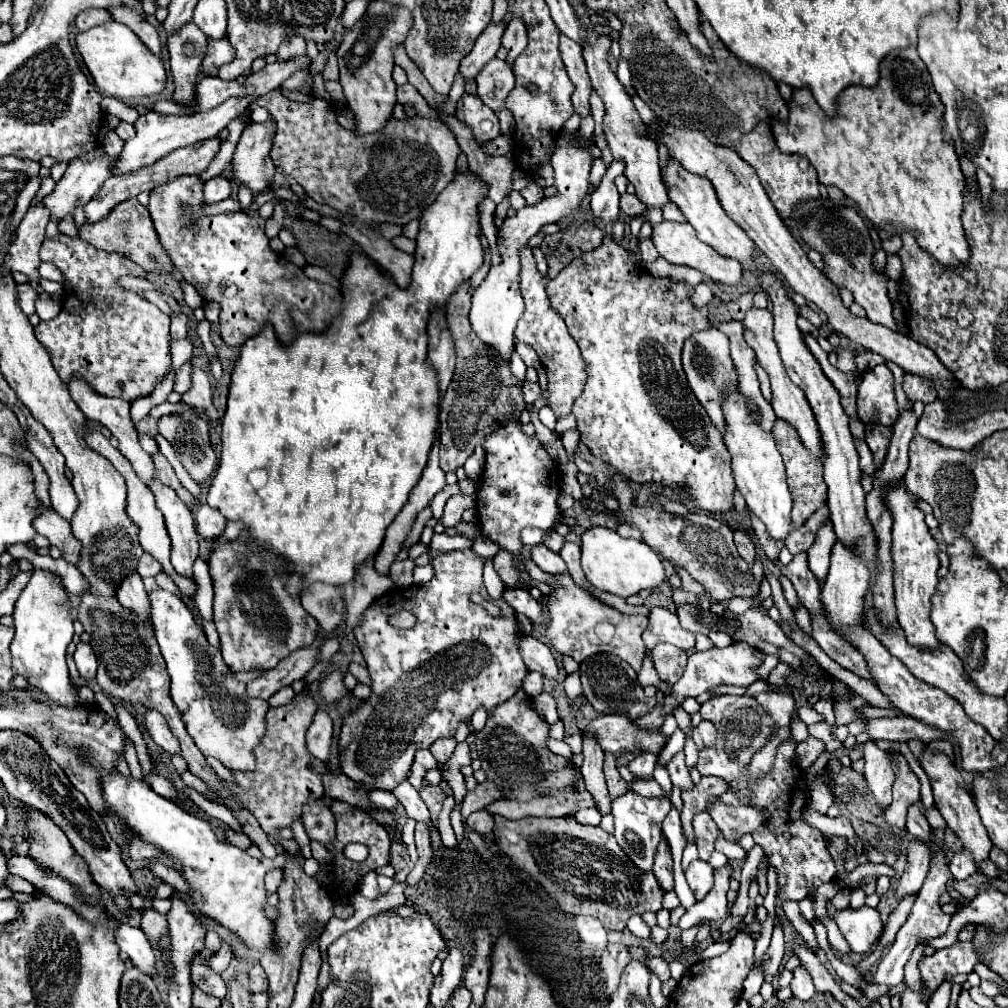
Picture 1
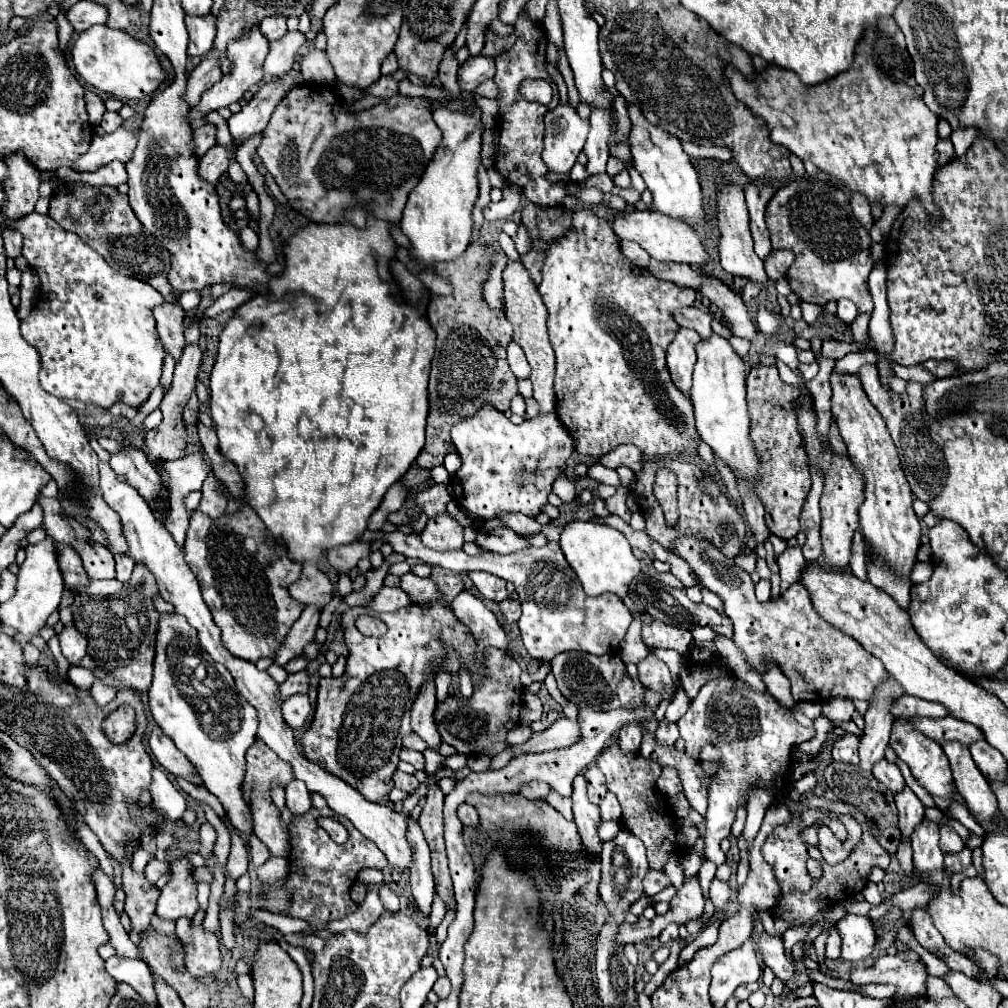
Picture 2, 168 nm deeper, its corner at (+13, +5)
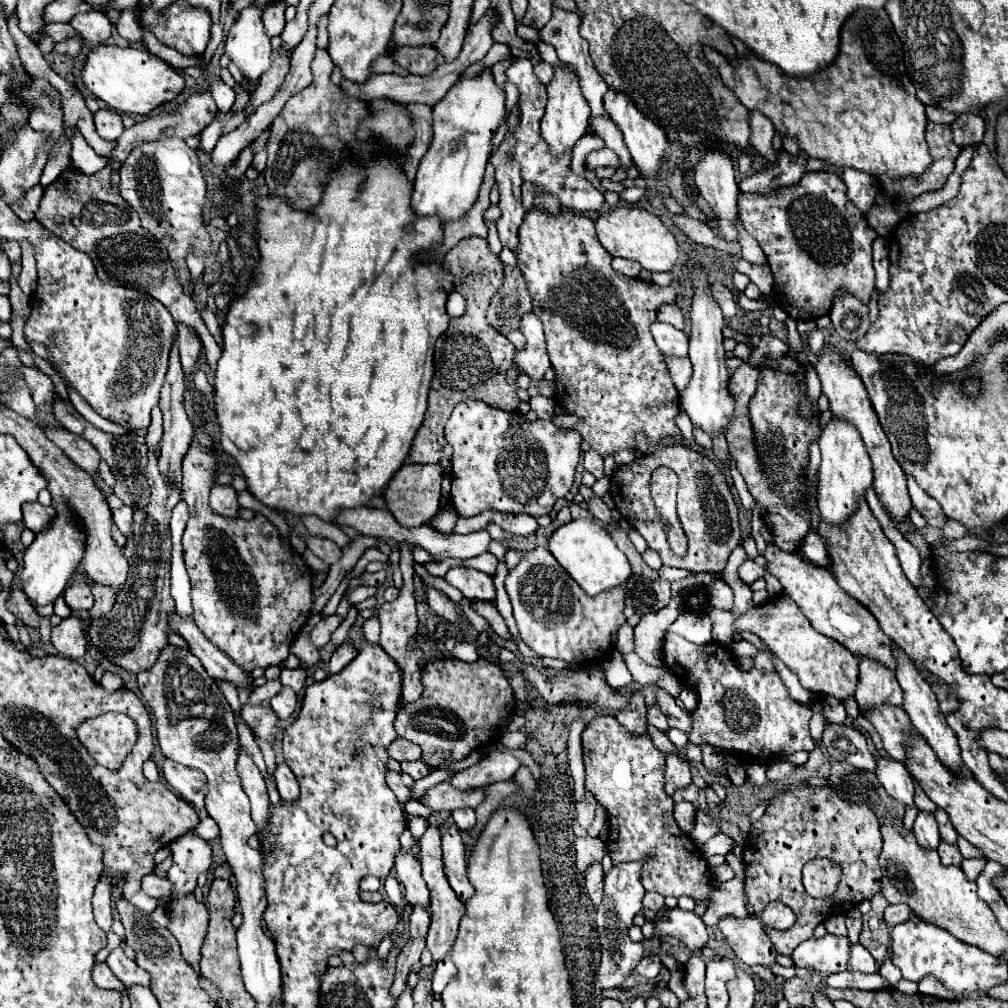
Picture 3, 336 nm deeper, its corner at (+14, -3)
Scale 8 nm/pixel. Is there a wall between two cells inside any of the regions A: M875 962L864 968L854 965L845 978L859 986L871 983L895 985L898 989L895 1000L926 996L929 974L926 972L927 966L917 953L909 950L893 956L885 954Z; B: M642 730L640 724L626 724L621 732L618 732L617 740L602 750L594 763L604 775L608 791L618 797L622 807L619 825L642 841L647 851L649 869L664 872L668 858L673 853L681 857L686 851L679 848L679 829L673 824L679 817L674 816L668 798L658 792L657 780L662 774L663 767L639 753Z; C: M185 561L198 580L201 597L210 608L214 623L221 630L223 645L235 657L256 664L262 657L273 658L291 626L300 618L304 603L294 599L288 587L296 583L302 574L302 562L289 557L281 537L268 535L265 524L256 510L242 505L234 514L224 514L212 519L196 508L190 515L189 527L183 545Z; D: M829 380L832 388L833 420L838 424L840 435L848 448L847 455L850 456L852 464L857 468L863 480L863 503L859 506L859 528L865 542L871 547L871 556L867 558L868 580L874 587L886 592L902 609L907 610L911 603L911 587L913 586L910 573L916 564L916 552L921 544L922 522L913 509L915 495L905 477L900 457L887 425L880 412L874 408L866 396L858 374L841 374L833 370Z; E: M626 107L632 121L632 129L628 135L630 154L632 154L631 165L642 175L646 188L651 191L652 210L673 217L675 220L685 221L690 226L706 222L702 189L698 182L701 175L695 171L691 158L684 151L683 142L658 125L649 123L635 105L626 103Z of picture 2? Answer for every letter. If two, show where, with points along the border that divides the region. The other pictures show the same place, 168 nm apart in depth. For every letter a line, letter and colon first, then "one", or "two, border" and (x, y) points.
A: one
B: two, border (617, 739), (619, 746), (624, 752), (638, 752)
C: one
D: one
E: one

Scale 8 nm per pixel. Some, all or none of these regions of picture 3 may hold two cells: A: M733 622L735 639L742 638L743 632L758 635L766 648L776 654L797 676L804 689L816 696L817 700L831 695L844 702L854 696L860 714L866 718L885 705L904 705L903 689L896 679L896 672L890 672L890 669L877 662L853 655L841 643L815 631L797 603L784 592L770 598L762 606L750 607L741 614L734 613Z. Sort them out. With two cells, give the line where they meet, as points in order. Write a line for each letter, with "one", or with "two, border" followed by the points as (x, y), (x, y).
A: two, border (858, 656), (859, 679), (856, 683), (854, 696)

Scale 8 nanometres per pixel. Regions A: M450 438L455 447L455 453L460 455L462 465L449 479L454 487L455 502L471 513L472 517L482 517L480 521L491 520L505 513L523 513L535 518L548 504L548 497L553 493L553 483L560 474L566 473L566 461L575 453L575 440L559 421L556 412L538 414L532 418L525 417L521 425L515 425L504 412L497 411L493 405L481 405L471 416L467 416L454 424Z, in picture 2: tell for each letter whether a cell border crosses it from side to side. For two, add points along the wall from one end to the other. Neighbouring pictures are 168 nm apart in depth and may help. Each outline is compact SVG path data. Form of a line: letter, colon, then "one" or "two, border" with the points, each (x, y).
A: one

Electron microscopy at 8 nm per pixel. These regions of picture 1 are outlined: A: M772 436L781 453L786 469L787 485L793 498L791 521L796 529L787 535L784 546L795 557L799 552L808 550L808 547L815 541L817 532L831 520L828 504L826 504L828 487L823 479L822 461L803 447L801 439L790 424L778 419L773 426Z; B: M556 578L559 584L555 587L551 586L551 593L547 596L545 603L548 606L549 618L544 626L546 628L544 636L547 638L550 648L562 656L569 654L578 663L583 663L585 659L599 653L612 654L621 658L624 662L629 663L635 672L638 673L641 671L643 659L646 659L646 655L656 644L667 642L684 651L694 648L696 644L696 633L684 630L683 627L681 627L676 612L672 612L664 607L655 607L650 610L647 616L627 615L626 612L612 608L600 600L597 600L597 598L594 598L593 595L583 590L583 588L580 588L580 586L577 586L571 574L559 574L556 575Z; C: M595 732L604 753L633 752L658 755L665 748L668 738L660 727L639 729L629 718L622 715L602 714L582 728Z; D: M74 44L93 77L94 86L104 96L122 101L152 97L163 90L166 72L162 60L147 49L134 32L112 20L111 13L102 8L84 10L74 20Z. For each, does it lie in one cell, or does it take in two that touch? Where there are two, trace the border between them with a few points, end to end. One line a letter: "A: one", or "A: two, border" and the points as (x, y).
A: two, border (825, 503), (810, 516), (796, 527)
B: two, border (647, 616), (647, 624), (641, 635), (647, 653)
C: one
D: two, border (111, 18), (109, 21), (75, 32)

